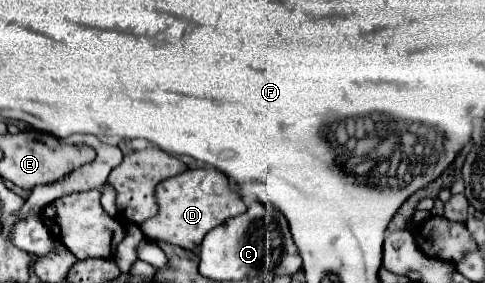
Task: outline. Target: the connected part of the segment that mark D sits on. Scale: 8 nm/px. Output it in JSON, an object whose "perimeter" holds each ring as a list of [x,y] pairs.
{"perimeter":[[[186,169],[182,175],[168,177],[156,185],[154,199],[158,201],[158,213],[142,223],[142,233],[150,241],[162,239],[194,253],[198,253],[200,243],[210,229],[246,211],[238,189],[218,169]]]}

